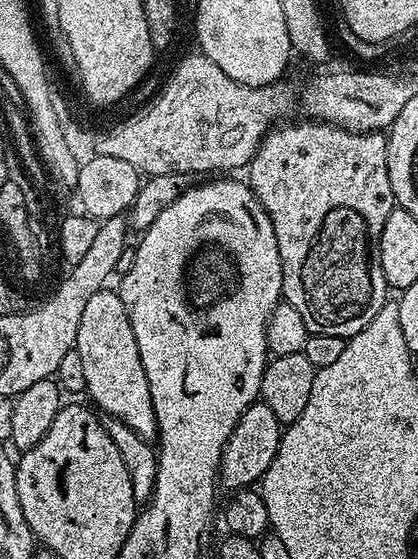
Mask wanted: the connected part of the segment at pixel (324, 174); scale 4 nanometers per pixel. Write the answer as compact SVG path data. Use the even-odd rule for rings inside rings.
M301 118L298 124L281 122L269 129L257 147L257 153L249 159L247 165L247 183L255 198L263 206L265 213L271 218L271 226L275 228L275 242L279 246L279 262L281 263L281 295L284 303L295 306L303 318L303 326L309 334L335 334L346 338L359 334L375 314L387 303L387 285L383 278L383 266L379 262L379 234L383 234L383 222L387 222L387 214L395 207L391 178L387 170L387 136L380 132L348 132L335 124L327 124L324 120Z

